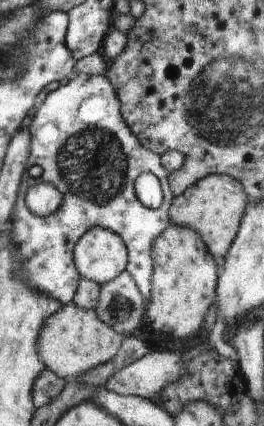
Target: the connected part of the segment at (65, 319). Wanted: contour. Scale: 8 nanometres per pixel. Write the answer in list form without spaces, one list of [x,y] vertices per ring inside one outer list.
[[[72,303],[65,305],[57,315],[48,320],[41,336],[40,352],[48,369],[62,378],[71,380],[83,377],[89,370],[103,366],[111,358],[115,358],[126,338],[127,336],[120,334],[101,320],[97,309],[87,310]]]

